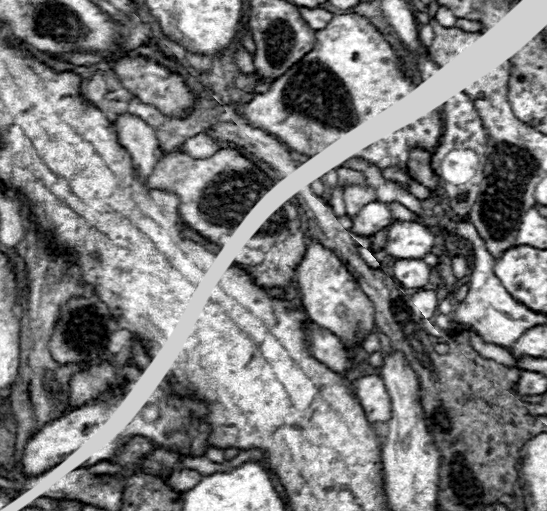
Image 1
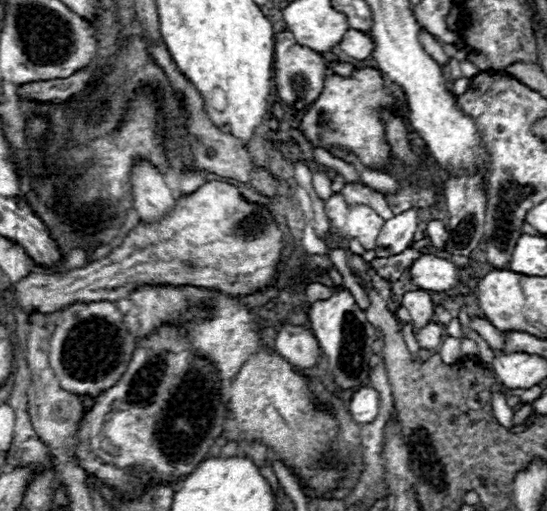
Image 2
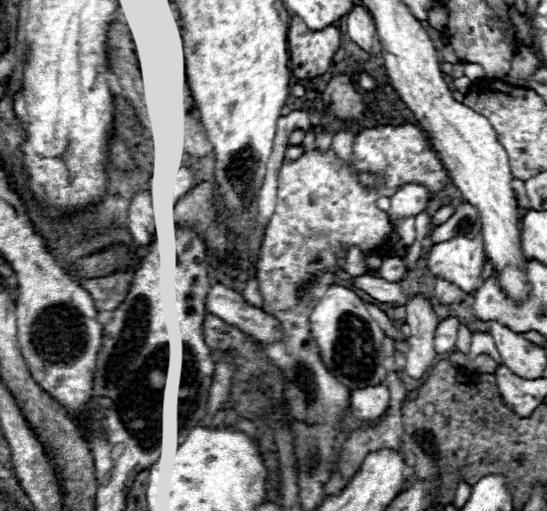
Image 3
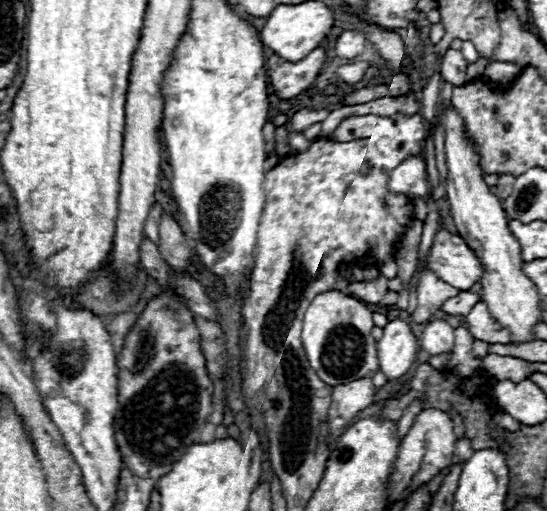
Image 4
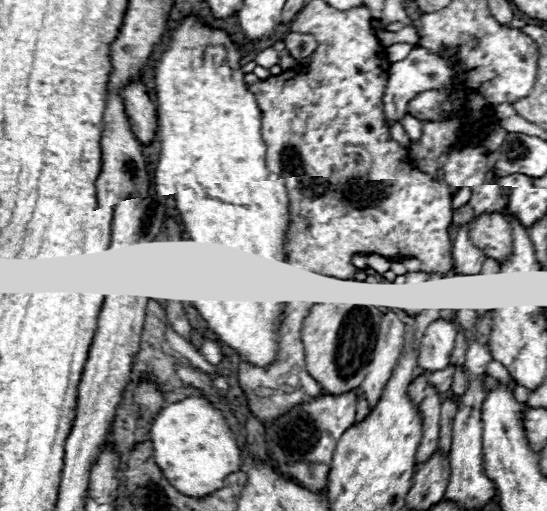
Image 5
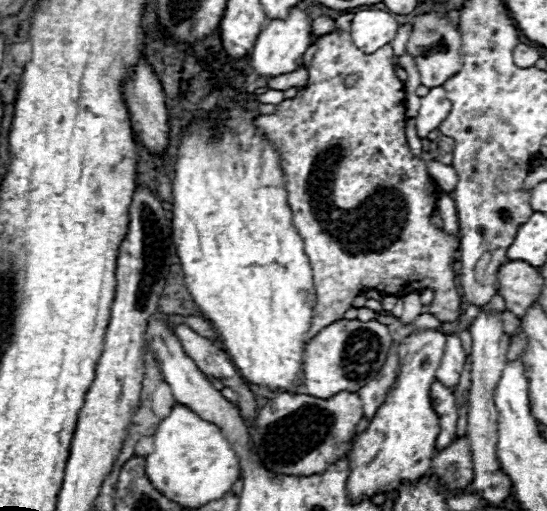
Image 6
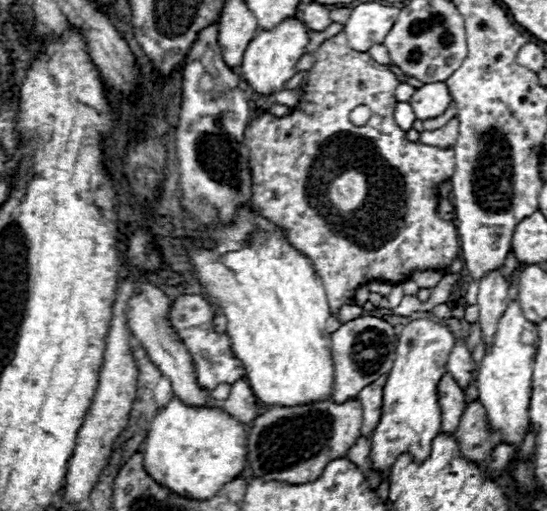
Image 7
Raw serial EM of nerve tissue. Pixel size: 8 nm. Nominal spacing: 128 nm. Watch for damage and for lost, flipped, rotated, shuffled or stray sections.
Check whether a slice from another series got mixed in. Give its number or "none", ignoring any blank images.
none

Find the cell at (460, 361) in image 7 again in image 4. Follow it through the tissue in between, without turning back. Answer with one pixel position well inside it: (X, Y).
(437, 338)

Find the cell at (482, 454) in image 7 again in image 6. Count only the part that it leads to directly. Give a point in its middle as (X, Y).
(454, 464)

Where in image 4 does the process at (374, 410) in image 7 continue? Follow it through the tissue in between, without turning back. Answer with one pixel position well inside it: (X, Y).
(398, 347)

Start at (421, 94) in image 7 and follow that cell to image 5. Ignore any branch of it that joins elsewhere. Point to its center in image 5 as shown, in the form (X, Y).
(419, 73)

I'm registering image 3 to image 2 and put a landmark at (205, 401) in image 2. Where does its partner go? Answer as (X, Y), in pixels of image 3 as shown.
(184, 388)

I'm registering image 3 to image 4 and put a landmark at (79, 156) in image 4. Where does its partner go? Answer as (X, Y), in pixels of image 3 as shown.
(78, 159)

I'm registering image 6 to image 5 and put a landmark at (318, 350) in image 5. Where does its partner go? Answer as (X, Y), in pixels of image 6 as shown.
(320, 360)

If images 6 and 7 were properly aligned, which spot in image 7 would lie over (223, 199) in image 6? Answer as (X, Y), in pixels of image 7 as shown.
(220, 209)

